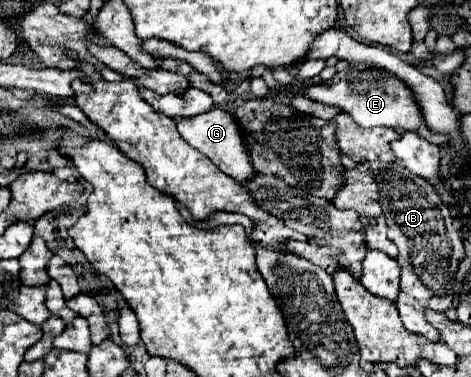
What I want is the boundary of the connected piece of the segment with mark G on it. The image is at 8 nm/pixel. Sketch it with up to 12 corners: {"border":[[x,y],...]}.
{"border":[[231,113],[177,119],[181,137],[239,183],[255,177]]}

